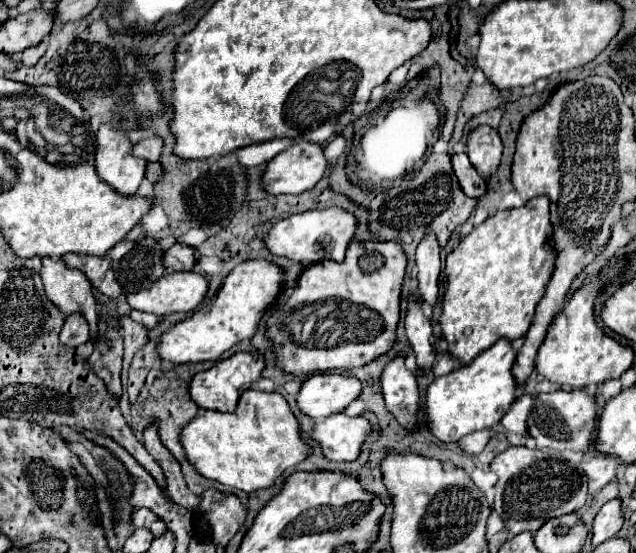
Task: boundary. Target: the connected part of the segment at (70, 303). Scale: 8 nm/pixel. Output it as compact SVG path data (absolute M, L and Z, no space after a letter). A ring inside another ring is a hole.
M42 259L42 281L48 299L66 315L80 313L90 327L90 341L98 339L100 315L86 275L78 269L68 269L62 259Z

